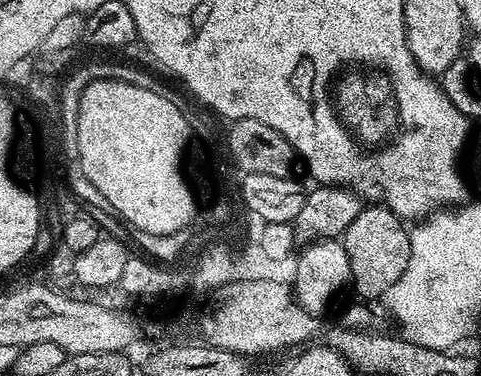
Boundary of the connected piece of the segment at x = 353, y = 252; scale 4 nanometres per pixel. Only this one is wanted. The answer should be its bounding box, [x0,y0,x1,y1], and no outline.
[343,204,410,299]

